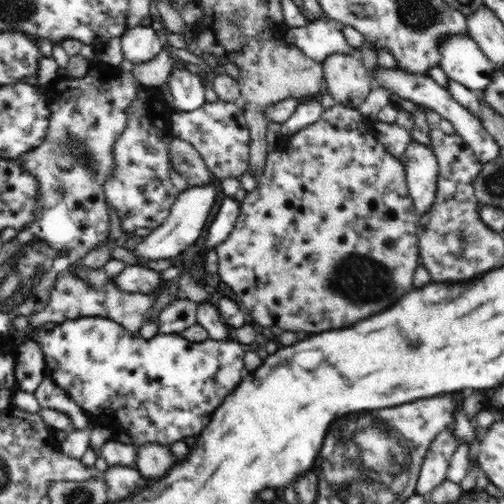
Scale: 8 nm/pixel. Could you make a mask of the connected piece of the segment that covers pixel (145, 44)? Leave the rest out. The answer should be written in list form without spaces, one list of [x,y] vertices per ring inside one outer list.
[[[142,25],[126,30],[121,36],[121,47],[123,58],[134,65],[152,60],[163,48],[156,31]]]

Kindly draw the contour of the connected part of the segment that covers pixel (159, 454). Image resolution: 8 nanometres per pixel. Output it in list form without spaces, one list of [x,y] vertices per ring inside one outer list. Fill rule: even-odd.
[[[164,444],[136,445],[137,470],[146,479],[162,479],[177,464],[170,446]]]

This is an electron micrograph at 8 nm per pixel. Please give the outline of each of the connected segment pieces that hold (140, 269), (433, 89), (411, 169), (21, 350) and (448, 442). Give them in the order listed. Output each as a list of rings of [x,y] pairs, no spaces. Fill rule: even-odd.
[[[140,265],[124,266],[124,270],[113,277],[118,289],[129,293],[152,294],[162,285],[160,272]]]
[[[378,65],[373,74],[373,78],[375,78],[373,85],[383,86],[388,90],[391,90],[394,94],[398,94],[398,96],[405,98],[406,101],[421,104],[421,106],[425,106],[434,112],[438,112],[442,119],[449,120],[453,124],[456,133],[466,141],[466,144],[474,151],[474,154],[480,162],[490,162],[500,156],[499,152],[501,147],[496,140],[494,140],[492,135],[484,129],[479,117],[473,116],[467,108],[464,108],[464,106],[448,93],[446,87],[440,86],[440,84],[436,83],[436,81],[428,74],[410,73],[406,71],[406,69],[402,69],[402,67],[398,67],[398,65],[393,68],[384,68]]]
[[[412,140],[402,152],[407,187],[417,214],[422,217],[434,204],[436,180],[439,174],[437,156],[432,147]]]
[[[32,339],[16,345],[15,386],[23,392],[36,393],[36,388],[47,376],[45,354]]]
[[[450,428],[440,432],[432,440],[430,448],[424,456],[416,490],[414,490],[415,494],[428,495],[436,486],[447,480],[450,458],[460,443]]]

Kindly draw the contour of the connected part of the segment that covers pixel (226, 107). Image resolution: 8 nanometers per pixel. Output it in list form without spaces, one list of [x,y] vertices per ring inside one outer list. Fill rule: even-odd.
[[[204,102],[192,112],[174,111],[168,124],[173,137],[186,140],[200,152],[208,169],[218,179],[240,177],[249,170],[250,128],[237,102]]]

